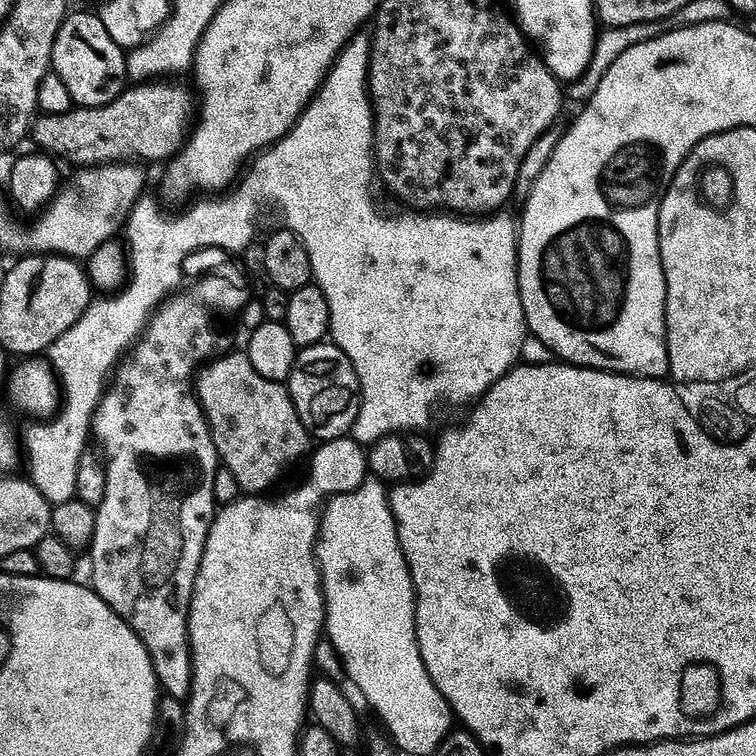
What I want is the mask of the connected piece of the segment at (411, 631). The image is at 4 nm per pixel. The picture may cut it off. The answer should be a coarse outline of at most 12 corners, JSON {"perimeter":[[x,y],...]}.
{"perimeter":[[390,492],[333,496],[316,561],[326,640],[401,746],[454,713],[422,662]]}

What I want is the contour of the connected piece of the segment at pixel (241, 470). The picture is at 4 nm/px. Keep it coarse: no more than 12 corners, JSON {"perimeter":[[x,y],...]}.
{"perimeter":[[247,351],[195,377],[221,465],[267,493],[314,441]]}

